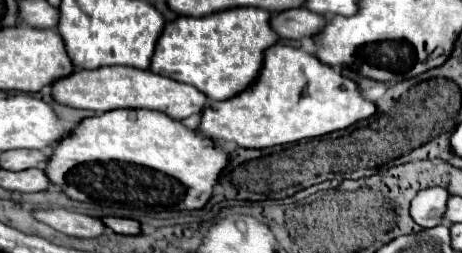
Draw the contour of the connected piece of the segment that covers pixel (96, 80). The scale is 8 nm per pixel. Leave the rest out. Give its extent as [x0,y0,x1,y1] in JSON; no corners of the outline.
[51,65,207,119]

